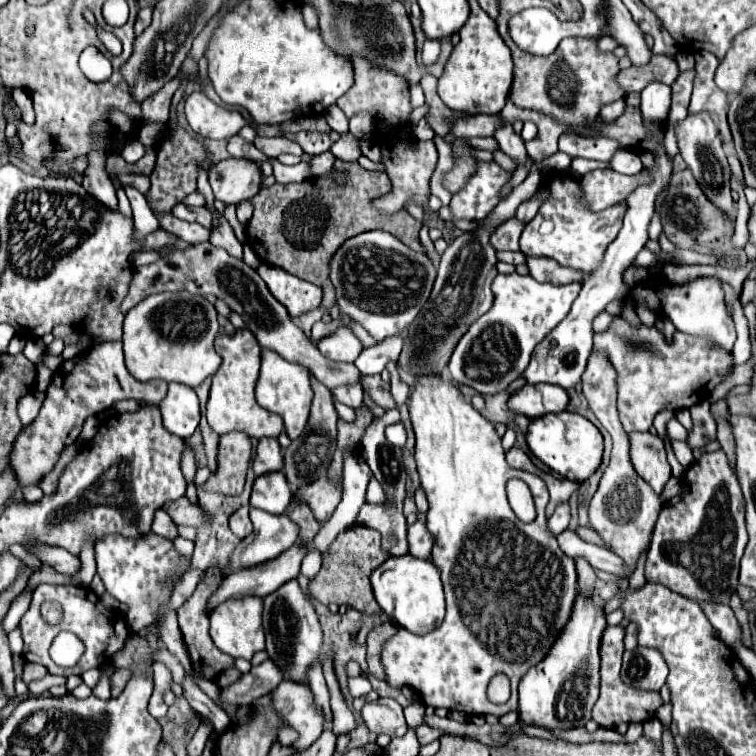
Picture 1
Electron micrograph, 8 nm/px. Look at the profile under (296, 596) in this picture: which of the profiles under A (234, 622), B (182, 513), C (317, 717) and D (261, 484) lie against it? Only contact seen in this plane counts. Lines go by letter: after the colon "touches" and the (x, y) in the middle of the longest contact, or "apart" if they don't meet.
A: touches (262, 623)
B: apart
C: touches (294, 680)
D: apart

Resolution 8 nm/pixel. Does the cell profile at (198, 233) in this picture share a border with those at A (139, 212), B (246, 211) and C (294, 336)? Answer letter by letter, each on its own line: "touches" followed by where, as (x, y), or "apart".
A: touches (157, 219)
B: apart
C: touches (199, 242)

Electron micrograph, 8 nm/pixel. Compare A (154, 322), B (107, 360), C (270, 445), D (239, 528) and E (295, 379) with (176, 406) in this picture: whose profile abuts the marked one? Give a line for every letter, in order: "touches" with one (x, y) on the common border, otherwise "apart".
A: touches (182, 383)
B: touches (165, 394)
C: apart
D: apart
E: apart

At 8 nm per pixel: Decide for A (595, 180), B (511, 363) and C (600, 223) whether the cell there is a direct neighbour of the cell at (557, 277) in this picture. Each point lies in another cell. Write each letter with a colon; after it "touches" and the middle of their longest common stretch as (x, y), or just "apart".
A: apart
B: touches (551, 282)
C: touches (558, 263)

